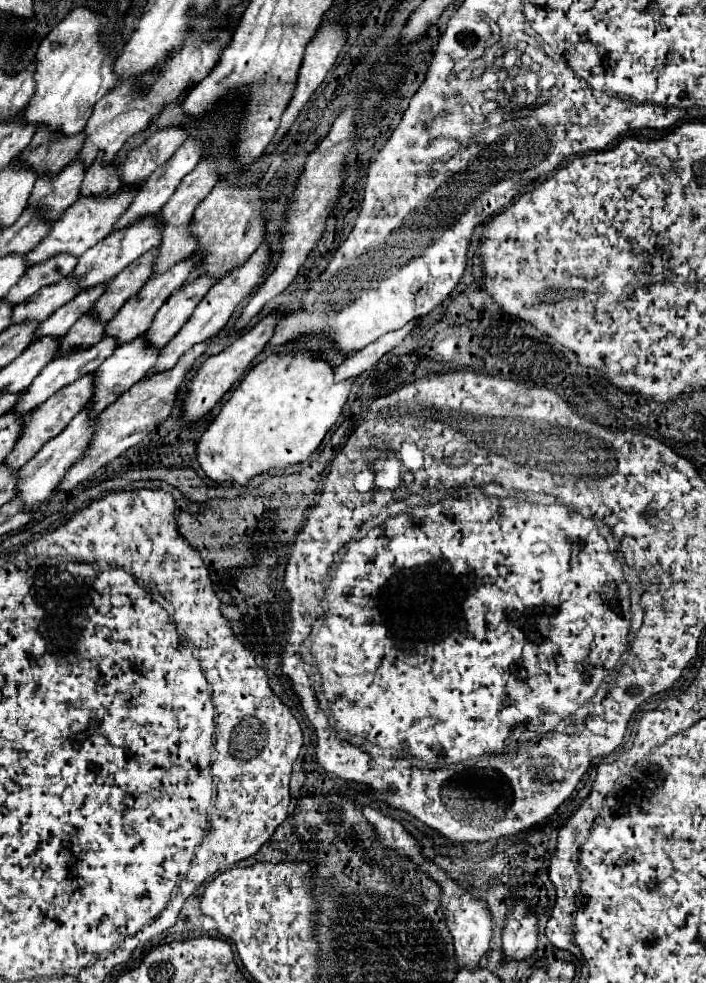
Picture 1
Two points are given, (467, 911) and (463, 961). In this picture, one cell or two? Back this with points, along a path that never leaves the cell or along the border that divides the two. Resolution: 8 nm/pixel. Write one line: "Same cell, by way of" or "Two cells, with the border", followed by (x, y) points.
Same cell, by way of (466, 934)

